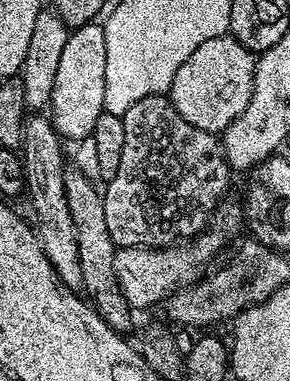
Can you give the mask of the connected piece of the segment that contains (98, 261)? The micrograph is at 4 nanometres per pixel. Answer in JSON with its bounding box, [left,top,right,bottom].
[64,169,133,332]

